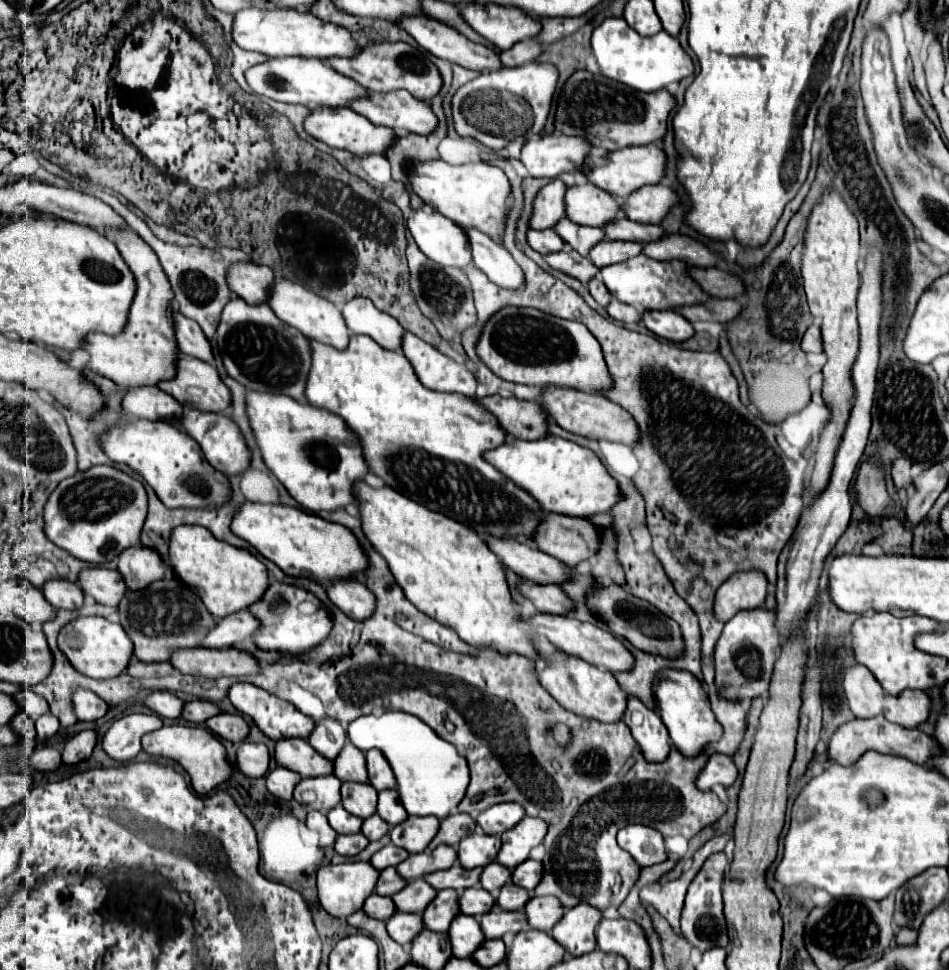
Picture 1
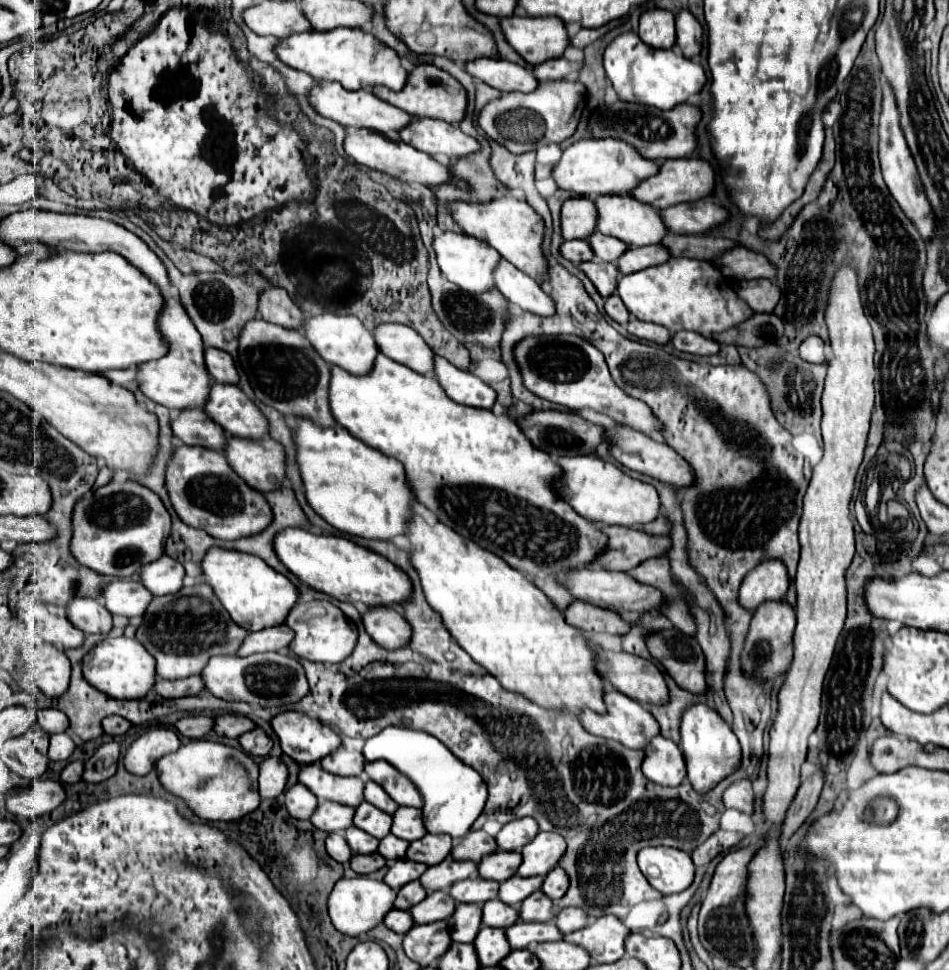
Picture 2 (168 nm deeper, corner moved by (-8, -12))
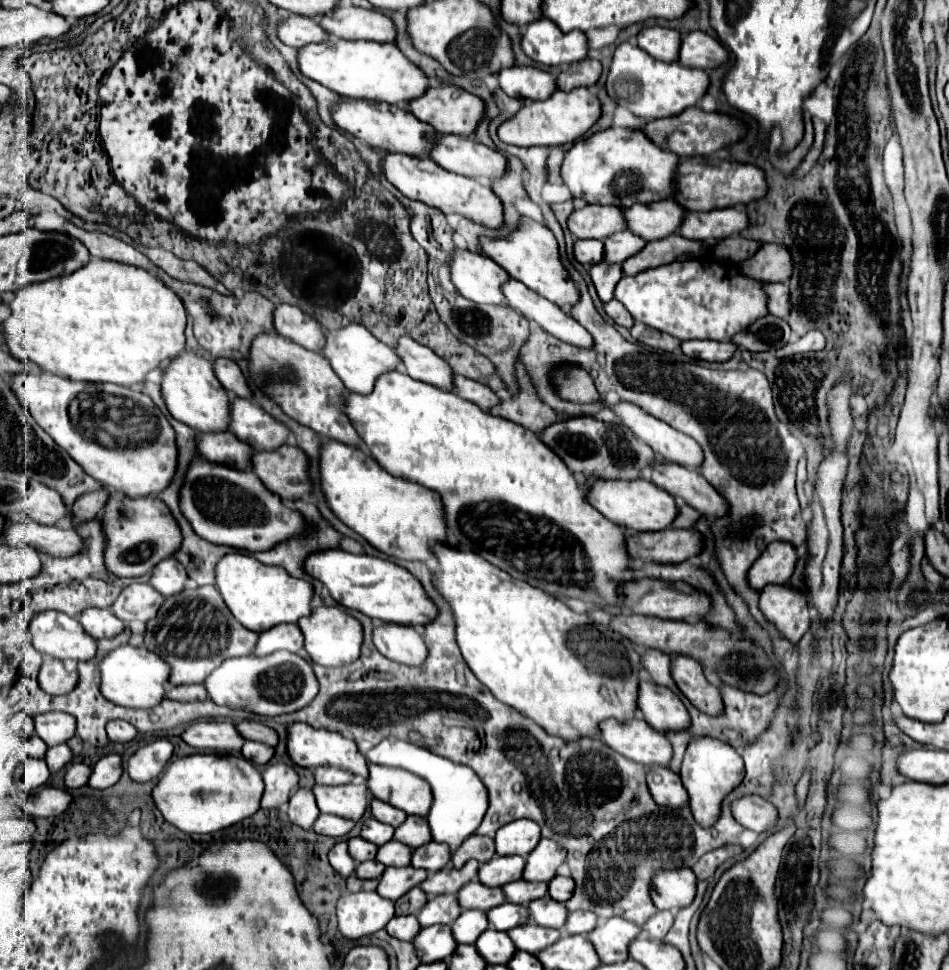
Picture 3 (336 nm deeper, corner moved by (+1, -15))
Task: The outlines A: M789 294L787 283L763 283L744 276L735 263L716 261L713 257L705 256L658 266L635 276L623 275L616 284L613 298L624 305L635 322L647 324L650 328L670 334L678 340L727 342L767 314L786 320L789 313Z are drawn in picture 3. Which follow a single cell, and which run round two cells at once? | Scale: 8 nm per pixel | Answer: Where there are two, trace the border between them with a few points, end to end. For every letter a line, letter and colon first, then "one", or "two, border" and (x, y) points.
A: two, border (763, 283), (762, 290), (766, 297), (766, 310), (768, 313)

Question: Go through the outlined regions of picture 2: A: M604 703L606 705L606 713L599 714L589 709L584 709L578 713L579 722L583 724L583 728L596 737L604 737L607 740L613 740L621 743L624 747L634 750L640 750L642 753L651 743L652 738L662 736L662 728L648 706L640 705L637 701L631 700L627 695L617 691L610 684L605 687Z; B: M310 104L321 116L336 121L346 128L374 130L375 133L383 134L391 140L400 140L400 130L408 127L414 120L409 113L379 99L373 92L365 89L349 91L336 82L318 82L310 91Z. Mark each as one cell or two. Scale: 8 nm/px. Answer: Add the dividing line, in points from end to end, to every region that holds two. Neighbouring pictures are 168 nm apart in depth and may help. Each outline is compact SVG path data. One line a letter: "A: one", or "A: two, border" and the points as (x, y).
A: one
B: one

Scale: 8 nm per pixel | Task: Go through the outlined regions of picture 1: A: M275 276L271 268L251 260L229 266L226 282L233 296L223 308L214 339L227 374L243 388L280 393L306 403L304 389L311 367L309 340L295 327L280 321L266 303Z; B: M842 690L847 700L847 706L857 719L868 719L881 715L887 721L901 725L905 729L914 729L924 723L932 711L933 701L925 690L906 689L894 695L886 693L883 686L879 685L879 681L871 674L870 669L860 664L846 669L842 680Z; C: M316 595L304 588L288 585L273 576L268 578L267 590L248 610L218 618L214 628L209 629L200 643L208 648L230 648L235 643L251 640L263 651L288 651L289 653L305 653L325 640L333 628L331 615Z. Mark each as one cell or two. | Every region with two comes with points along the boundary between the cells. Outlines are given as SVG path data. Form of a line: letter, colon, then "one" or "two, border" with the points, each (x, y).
A: two, border (233, 295), (240, 296), (250, 304), (265, 302)
B: one
C: two, border (248, 609), (259, 622), (249, 639)

